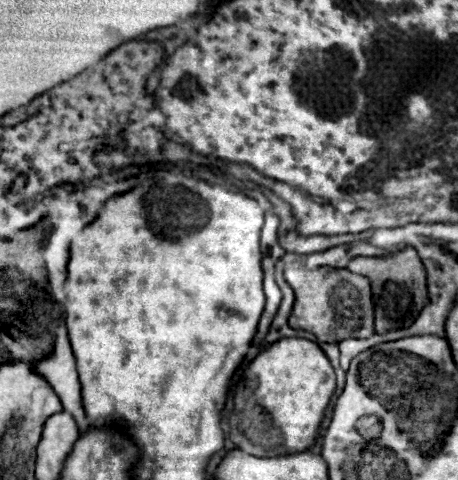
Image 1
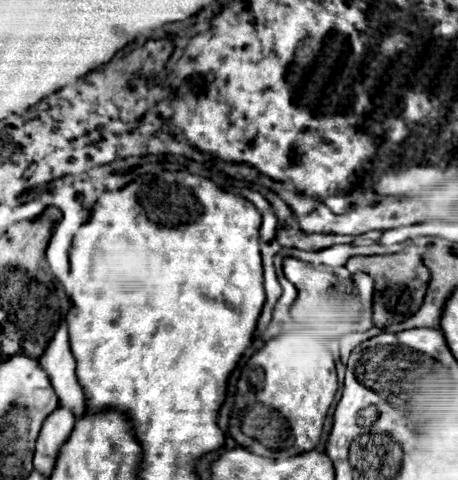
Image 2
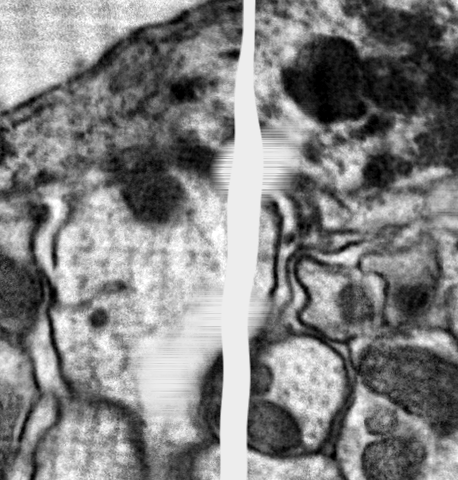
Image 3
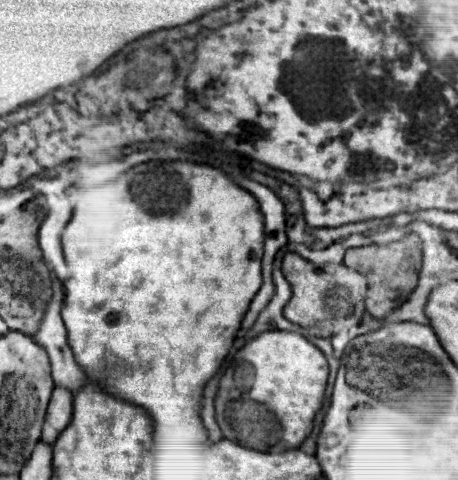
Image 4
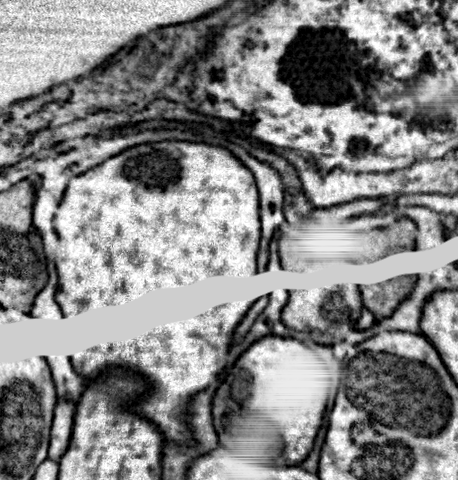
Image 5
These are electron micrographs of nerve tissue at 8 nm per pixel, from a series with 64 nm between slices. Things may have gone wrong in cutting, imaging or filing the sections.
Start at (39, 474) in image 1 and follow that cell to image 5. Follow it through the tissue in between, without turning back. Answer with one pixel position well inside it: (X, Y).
(64, 413)

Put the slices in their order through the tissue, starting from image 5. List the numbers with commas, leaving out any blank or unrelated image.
5, 4, 3, 2, 1

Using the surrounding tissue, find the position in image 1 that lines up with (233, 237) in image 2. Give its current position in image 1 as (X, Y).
(234, 238)

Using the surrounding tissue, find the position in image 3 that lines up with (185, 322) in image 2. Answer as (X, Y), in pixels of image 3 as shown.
(166, 328)

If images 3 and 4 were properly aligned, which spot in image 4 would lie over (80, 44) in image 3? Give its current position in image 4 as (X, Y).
(83, 44)

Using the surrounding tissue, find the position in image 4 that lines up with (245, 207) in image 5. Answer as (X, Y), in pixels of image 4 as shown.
(248, 227)

